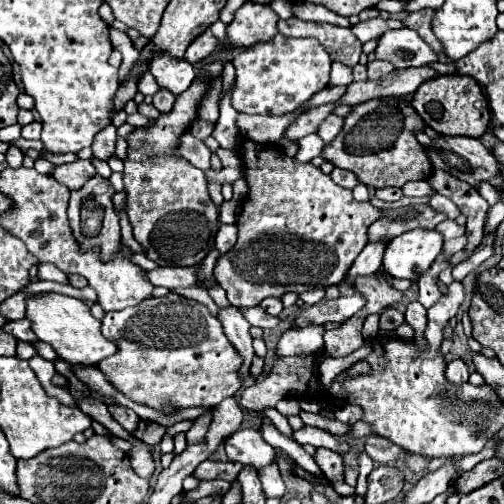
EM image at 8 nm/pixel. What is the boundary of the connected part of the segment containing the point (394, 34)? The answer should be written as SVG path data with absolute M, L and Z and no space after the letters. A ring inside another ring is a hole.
M410 28L384 32L376 48L376 56L382 56L382 60L392 60L396 68L428 66L432 62L438 62L438 52L434 52L418 36L418 32Z

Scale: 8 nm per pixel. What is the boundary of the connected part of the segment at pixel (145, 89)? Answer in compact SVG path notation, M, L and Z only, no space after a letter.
M148 72L146 76L142 76L142 80L140 80L140 84L138 84L138 90L140 90L144 96L154 96L160 88L158 88L154 76L150 76L150 72Z

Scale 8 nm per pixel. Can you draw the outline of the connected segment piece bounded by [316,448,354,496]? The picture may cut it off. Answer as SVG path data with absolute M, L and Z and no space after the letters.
M318 448L316 452L316 464L320 466L322 474L332 482L334 490L340 494L340 496L354 496L354 488L350 488L346 482L344 482L344 458L332 450L326 450L326 448Z

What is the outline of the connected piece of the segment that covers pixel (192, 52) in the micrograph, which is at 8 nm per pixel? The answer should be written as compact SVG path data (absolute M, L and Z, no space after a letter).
M206 30L204 34L200 34L200 36L188 46L188 50L186 50L186 54L184 54L184 60L190 62L190 64L196 64L196 62L208 58L208 56L216 50L216 46L218 46L216 36L214 36L210 30Z

